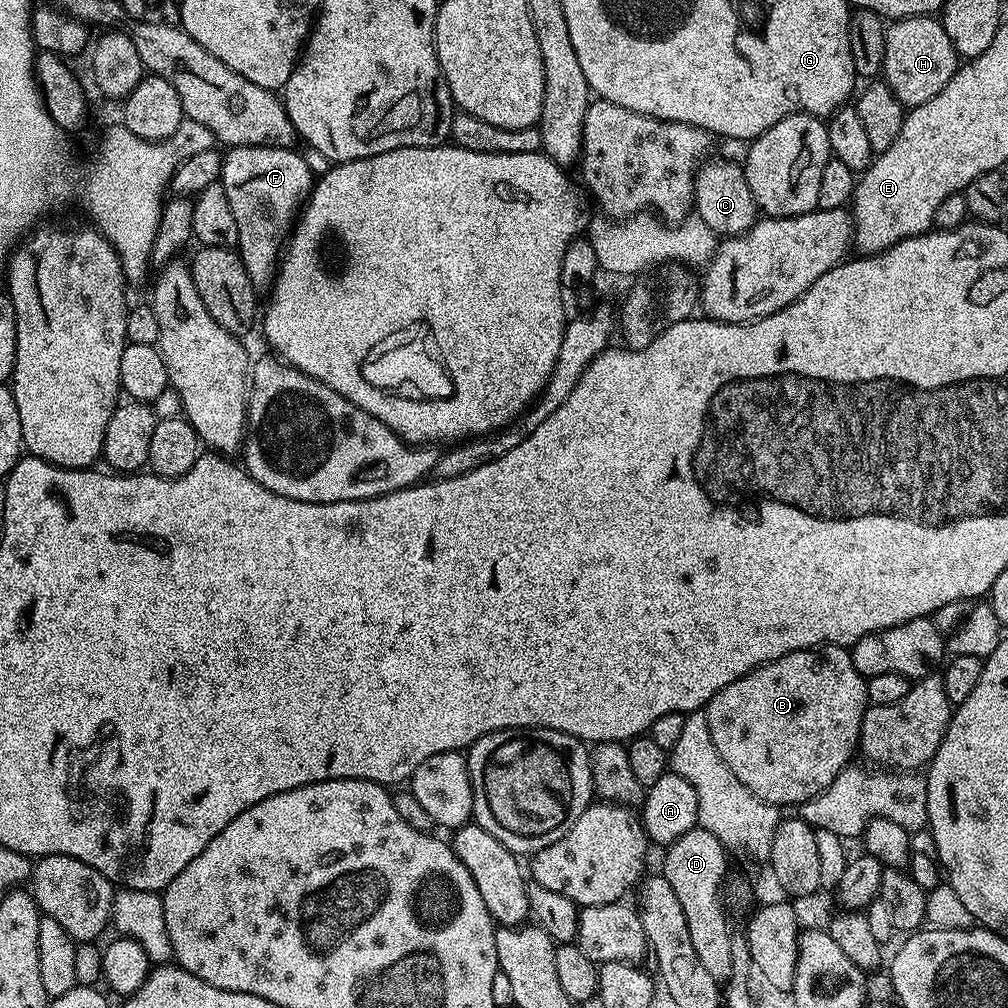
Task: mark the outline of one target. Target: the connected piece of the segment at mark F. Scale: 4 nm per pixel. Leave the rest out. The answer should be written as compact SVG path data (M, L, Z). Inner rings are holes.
M242 146L223 153L218 183L226 190L234 222L238 222L238 251L246 274L257 290L271 285L286 237L312 191L312 168L292 148Z

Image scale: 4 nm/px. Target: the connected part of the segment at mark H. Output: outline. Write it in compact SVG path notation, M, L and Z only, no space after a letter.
M935 15L908 16L888 28L882 80L894 90L901 104L915 106L934 98L954 78L957 67L954 42Z

